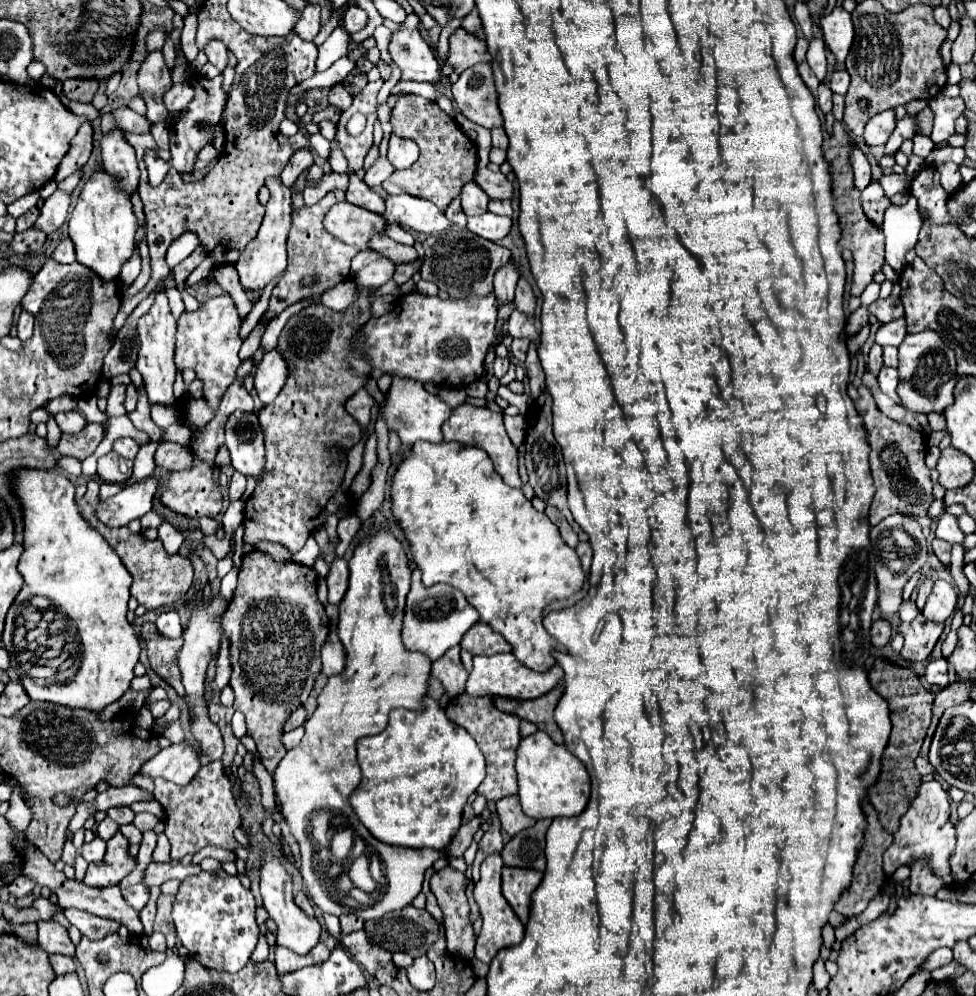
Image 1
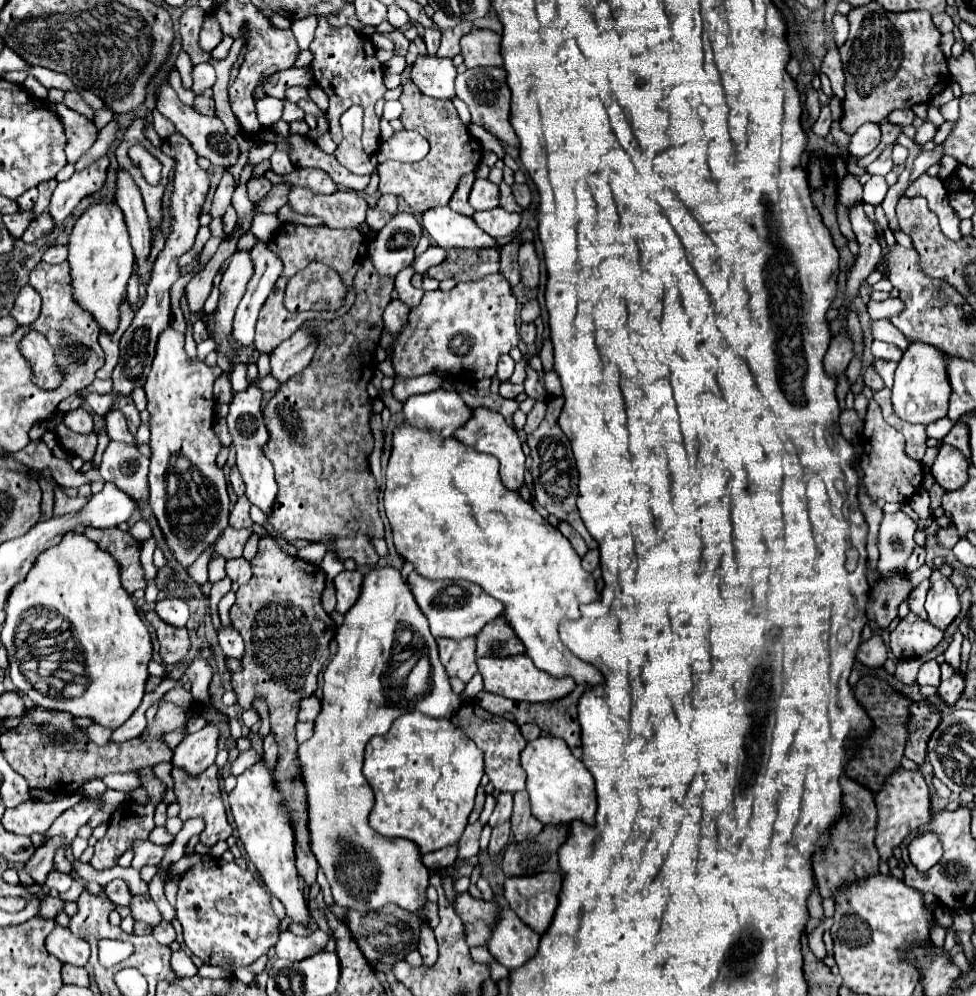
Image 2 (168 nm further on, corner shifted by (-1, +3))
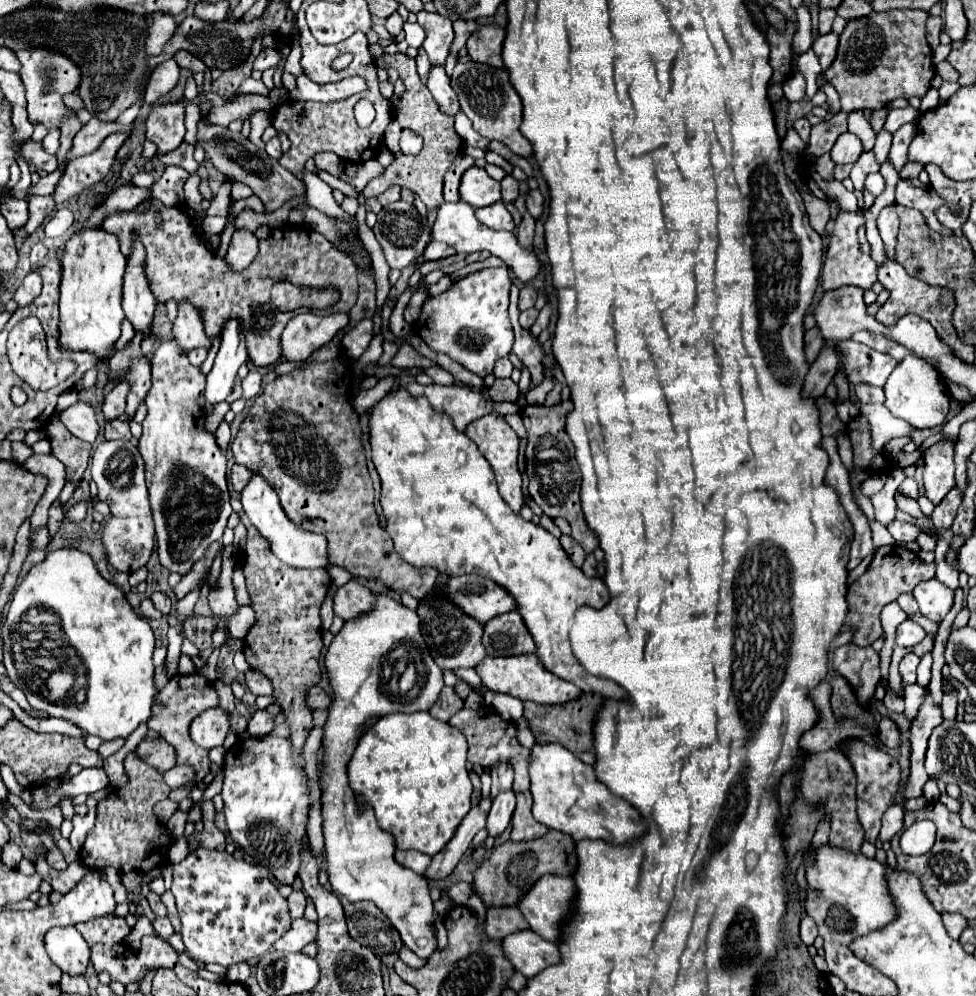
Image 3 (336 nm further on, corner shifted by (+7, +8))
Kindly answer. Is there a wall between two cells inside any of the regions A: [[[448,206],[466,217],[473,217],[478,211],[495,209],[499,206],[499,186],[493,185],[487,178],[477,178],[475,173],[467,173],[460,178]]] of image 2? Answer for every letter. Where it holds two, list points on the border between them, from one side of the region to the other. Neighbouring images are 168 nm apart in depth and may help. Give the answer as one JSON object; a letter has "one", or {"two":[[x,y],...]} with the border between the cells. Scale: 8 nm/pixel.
{"A":{"two":[[476,177],[471,184],[468,196],[469,204],[475,211]]}}

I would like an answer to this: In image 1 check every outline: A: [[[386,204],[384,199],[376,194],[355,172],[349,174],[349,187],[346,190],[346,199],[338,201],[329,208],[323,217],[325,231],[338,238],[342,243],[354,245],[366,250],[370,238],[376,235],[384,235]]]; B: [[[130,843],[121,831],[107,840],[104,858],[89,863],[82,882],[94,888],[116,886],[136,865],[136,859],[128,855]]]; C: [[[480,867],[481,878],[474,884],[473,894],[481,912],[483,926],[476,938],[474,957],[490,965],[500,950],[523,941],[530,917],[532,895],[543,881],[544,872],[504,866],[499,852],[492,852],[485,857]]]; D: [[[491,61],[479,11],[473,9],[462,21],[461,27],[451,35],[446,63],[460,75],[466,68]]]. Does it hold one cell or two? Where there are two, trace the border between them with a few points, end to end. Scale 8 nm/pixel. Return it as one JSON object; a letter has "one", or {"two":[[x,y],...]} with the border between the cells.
{"A":{"two":[[345,199],[350,203],[383,216]]},"B":"one","C":{"two":[[504,866],[501,871],[502,896],[525,925]]},"D":{"two":[[461,27],[473,33],[485,39]]}}

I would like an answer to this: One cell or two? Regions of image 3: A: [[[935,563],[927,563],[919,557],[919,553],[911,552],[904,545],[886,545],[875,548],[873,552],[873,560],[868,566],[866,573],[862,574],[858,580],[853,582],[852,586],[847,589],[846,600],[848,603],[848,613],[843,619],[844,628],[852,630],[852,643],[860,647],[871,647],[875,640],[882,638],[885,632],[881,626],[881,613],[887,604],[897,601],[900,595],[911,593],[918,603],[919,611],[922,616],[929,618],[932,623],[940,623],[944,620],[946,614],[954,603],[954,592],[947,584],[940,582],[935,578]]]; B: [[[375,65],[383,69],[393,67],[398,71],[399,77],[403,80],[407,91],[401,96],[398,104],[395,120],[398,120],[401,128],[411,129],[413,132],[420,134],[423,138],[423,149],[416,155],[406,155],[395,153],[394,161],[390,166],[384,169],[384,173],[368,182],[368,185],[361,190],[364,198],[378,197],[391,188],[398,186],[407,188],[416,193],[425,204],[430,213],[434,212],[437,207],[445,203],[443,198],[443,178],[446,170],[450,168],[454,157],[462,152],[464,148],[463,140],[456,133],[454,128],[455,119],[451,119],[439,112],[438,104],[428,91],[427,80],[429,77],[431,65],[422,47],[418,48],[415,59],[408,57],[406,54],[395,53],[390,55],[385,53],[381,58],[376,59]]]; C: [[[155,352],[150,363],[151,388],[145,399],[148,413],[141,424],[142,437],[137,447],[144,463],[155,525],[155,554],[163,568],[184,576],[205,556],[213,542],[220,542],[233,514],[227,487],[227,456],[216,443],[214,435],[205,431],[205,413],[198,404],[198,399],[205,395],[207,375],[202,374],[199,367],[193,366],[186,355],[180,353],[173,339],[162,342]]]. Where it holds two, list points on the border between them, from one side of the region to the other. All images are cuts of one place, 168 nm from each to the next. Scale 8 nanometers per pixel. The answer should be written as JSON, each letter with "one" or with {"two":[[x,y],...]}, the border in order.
{"A":{"two":[[934,577],[932,576],[920,581],[910,592]]},"B":{"two":[[415,59],[419,80],[424,85]]},"C":"one"}

